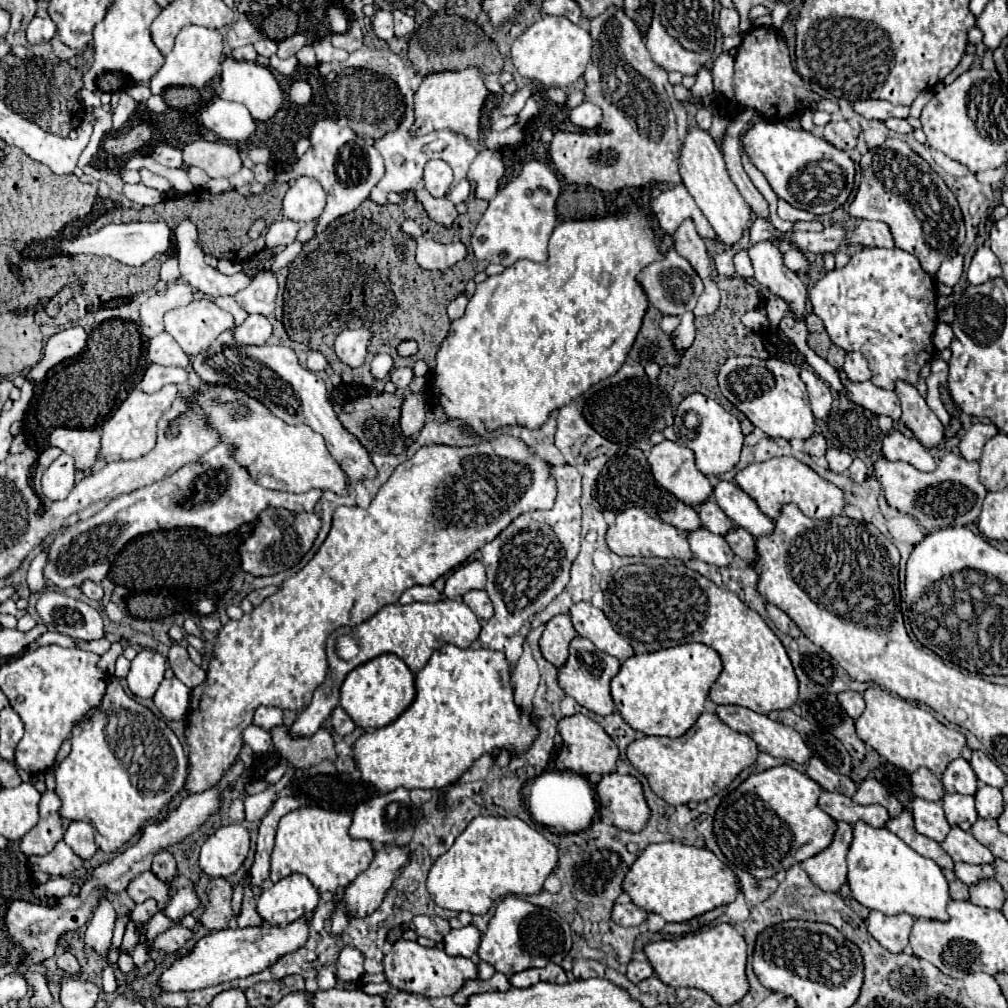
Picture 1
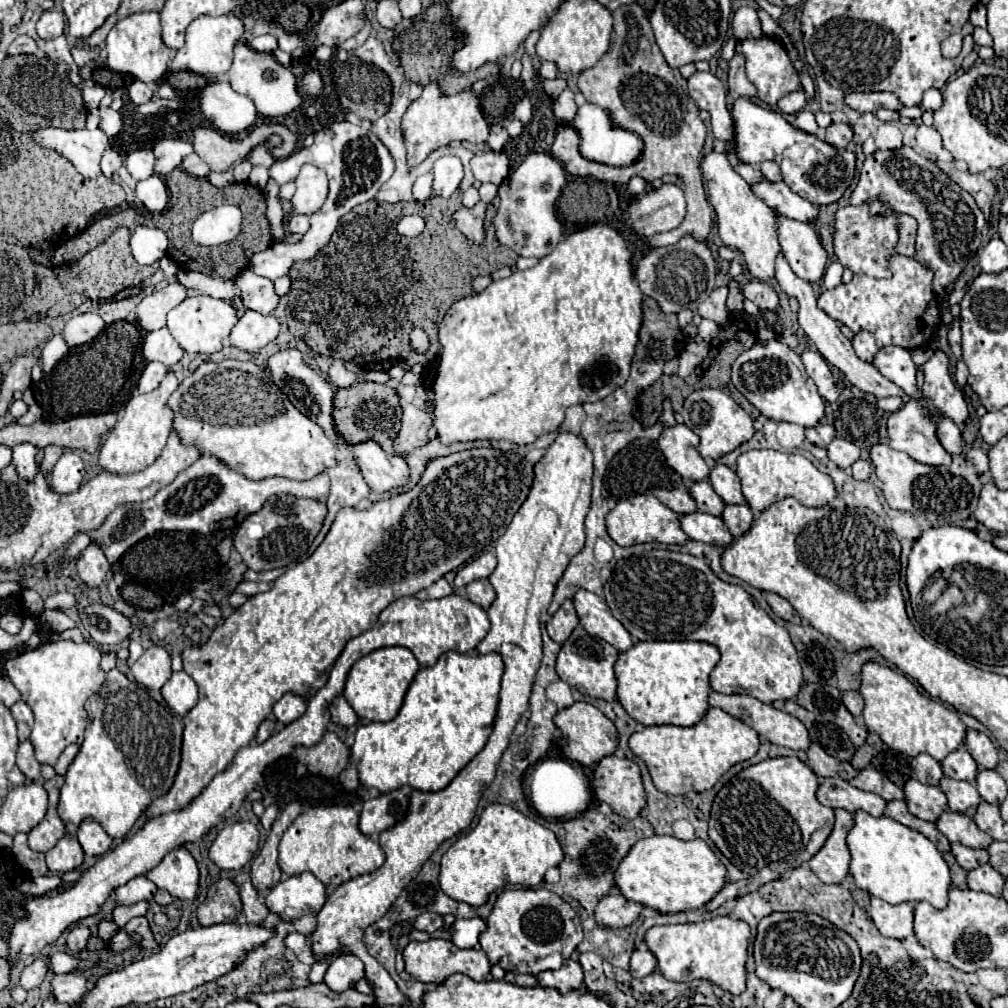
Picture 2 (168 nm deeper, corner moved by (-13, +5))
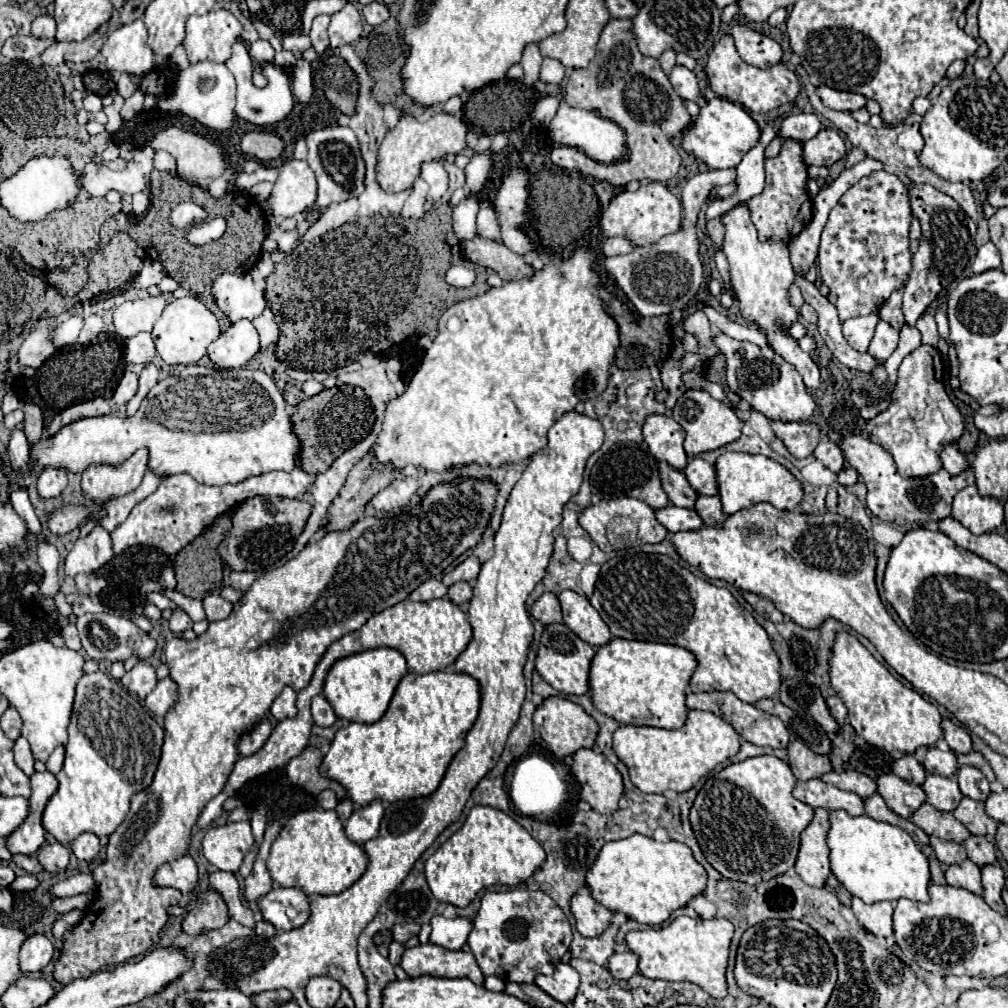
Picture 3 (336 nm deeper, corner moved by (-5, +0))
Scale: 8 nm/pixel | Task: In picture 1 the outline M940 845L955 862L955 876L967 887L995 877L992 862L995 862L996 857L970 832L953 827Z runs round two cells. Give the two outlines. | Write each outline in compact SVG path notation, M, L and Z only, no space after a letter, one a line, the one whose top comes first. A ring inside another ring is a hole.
M953 827L940 845L953 862L985 865L992 864L996 859L988 847L975 840L970 832L965 832L959 827Z
M955 862L954 873L967 887L978 885L986 879L995 877L995 867L992 864L969 865L968 863Z

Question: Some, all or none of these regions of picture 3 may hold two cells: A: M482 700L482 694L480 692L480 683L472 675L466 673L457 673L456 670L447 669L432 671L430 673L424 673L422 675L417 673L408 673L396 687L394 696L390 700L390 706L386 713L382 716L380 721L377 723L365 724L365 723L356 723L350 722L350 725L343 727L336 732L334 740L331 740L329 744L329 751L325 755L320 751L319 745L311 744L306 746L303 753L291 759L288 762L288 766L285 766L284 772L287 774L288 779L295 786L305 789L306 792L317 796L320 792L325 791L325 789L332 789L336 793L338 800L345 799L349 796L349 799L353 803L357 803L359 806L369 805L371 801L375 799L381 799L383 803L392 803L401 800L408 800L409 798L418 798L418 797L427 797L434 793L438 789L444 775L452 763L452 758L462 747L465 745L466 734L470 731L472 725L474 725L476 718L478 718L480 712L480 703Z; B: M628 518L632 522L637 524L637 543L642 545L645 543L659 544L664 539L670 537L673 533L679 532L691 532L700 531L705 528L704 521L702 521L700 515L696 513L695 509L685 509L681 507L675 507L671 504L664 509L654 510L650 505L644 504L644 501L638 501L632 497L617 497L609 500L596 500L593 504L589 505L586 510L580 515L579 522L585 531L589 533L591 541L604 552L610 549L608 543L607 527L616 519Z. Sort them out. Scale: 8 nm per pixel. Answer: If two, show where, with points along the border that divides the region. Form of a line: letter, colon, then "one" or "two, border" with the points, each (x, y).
A: two, border (324, 755), (318, 770), (324, 776), (337, 780), (348, 795)
B: two, border (655, 510), (655, 518), (670, 534)

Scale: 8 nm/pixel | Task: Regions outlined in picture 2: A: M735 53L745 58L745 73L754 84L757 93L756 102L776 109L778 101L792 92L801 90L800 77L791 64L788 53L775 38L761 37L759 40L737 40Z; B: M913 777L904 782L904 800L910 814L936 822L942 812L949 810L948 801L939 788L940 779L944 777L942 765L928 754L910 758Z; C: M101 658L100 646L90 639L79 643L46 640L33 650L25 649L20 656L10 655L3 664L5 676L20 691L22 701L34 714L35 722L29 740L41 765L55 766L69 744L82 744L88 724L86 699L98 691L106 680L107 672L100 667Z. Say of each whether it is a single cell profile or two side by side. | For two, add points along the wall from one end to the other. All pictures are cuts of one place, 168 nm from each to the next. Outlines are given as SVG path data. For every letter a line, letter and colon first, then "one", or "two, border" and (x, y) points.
A: one
B: two, border (913, 776), (924, 783), (938, 786)
C: one

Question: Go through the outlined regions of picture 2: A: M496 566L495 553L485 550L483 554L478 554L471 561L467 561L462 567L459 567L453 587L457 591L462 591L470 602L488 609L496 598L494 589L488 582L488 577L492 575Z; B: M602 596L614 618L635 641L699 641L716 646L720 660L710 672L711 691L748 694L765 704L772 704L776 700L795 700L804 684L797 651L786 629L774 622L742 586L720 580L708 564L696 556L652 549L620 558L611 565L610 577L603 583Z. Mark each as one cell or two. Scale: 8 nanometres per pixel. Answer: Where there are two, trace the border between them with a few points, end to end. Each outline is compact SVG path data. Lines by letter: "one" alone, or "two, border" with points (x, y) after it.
A: two, border (487, 579), (474, 579), (462, 590)
B: one

